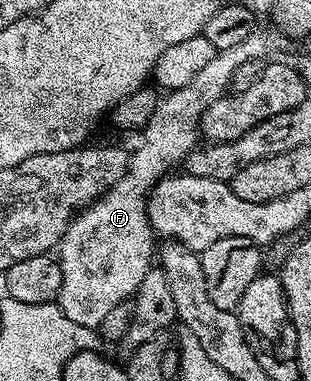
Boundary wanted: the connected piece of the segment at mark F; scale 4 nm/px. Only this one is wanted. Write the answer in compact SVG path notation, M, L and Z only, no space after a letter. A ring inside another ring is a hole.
M257 29L249 33L241 45L216 51L213 61L197 73L194 83L166 92L160 98L153 117L149 117L149 125L142 132L139 148L130 152L127 172L71 220L59 242L57 258L61 269L61 293L57 302L69 321L97 329L114 308L134 296L141 281L145 281L145 273L153 269L153 252L156 250L156 240L147 219L148 196L159 180L172 170L171 163L182 164L195 150L205 109L228 94L234 71L245 62L266 60L266 55L267 39L262 30Z

